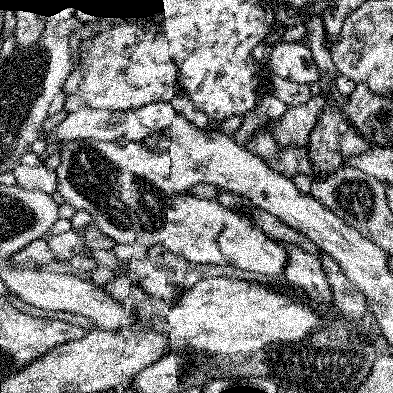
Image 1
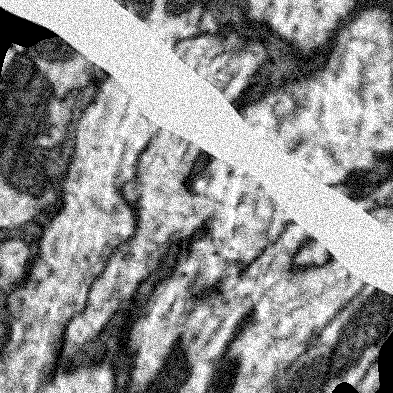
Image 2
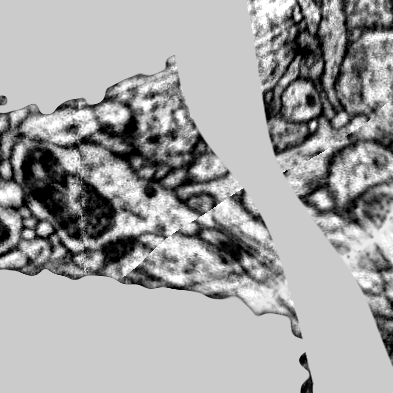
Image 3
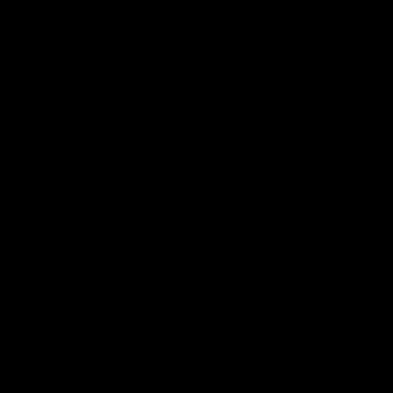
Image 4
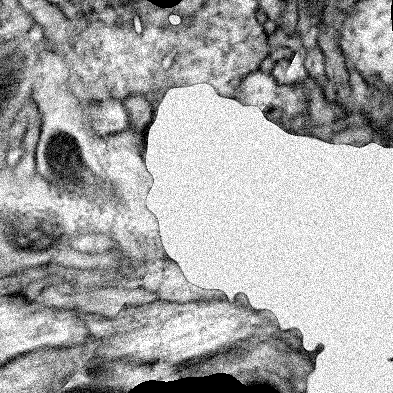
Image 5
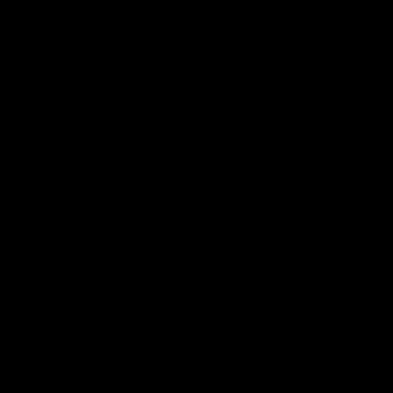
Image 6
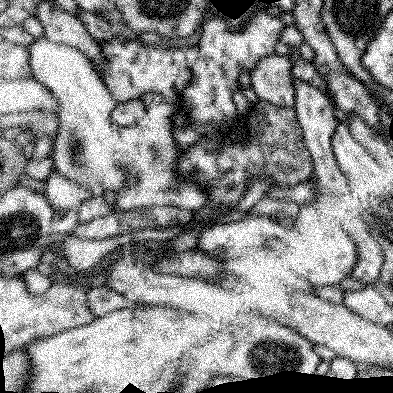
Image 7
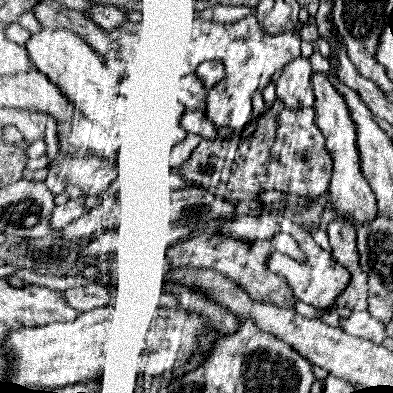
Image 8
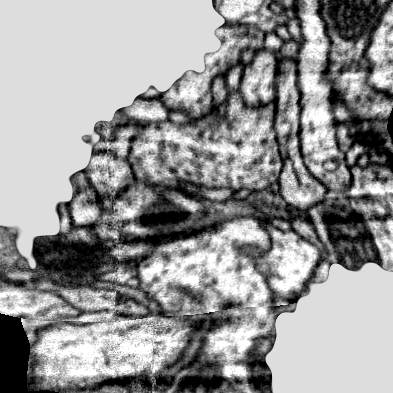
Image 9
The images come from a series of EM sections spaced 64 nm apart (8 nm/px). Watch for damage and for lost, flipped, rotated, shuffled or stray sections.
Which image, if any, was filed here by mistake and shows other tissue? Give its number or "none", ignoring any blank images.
2

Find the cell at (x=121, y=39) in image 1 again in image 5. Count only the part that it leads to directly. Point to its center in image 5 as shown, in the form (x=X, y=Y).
(x=191, y=64)

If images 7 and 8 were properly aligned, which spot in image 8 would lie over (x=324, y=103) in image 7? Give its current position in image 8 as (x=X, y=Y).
(x=346, y=105)

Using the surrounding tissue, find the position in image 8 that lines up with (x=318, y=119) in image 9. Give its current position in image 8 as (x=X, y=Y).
(x=366, y=119)

